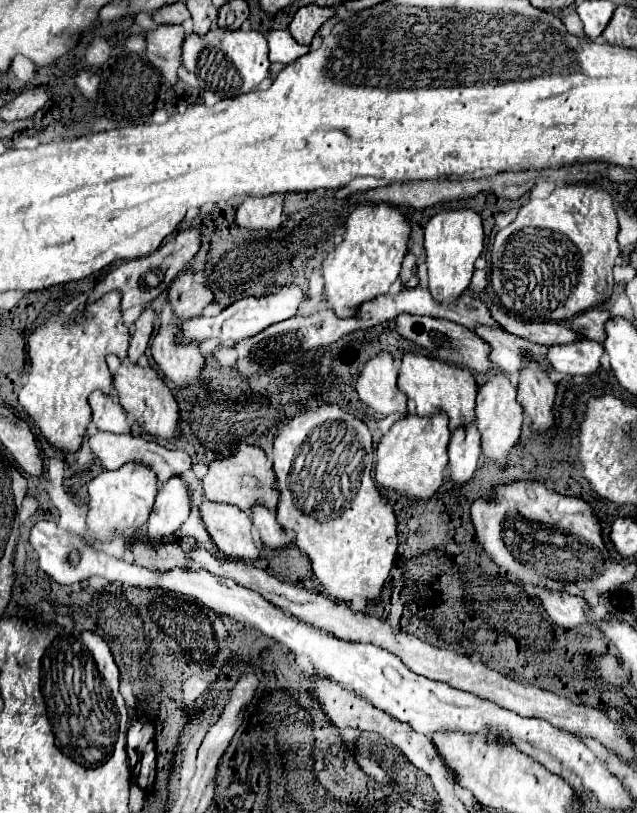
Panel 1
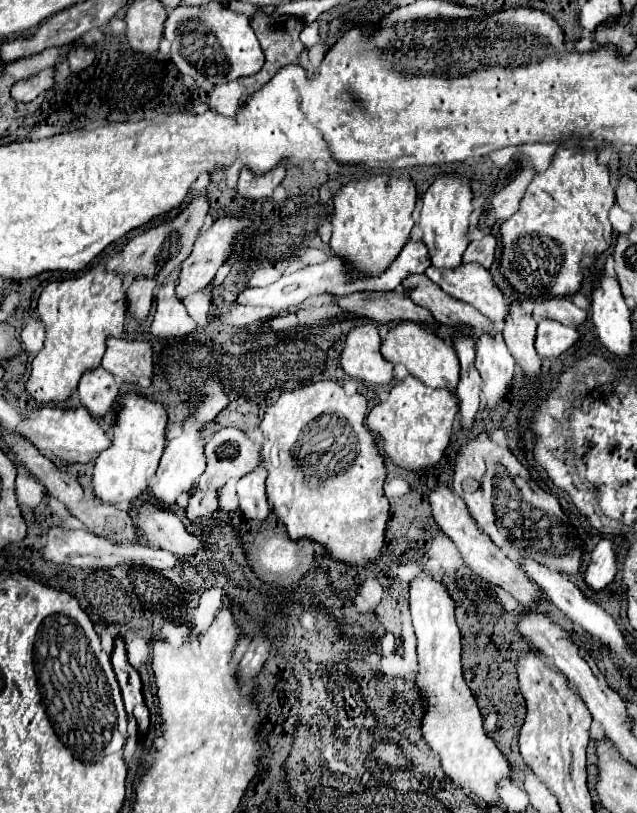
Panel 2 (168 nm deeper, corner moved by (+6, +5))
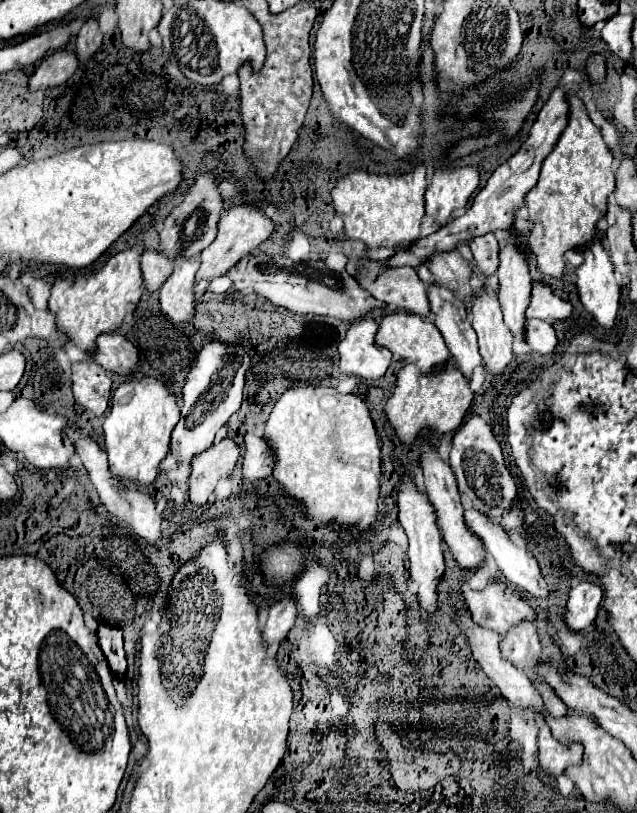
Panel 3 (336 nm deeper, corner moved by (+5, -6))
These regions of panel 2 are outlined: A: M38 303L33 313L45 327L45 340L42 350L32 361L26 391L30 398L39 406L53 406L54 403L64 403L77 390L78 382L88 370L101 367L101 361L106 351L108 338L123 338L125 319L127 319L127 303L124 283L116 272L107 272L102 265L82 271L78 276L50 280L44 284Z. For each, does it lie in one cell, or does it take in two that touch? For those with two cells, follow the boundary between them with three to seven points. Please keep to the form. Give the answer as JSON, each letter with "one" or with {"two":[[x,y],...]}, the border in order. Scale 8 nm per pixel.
{"A":"one"}

